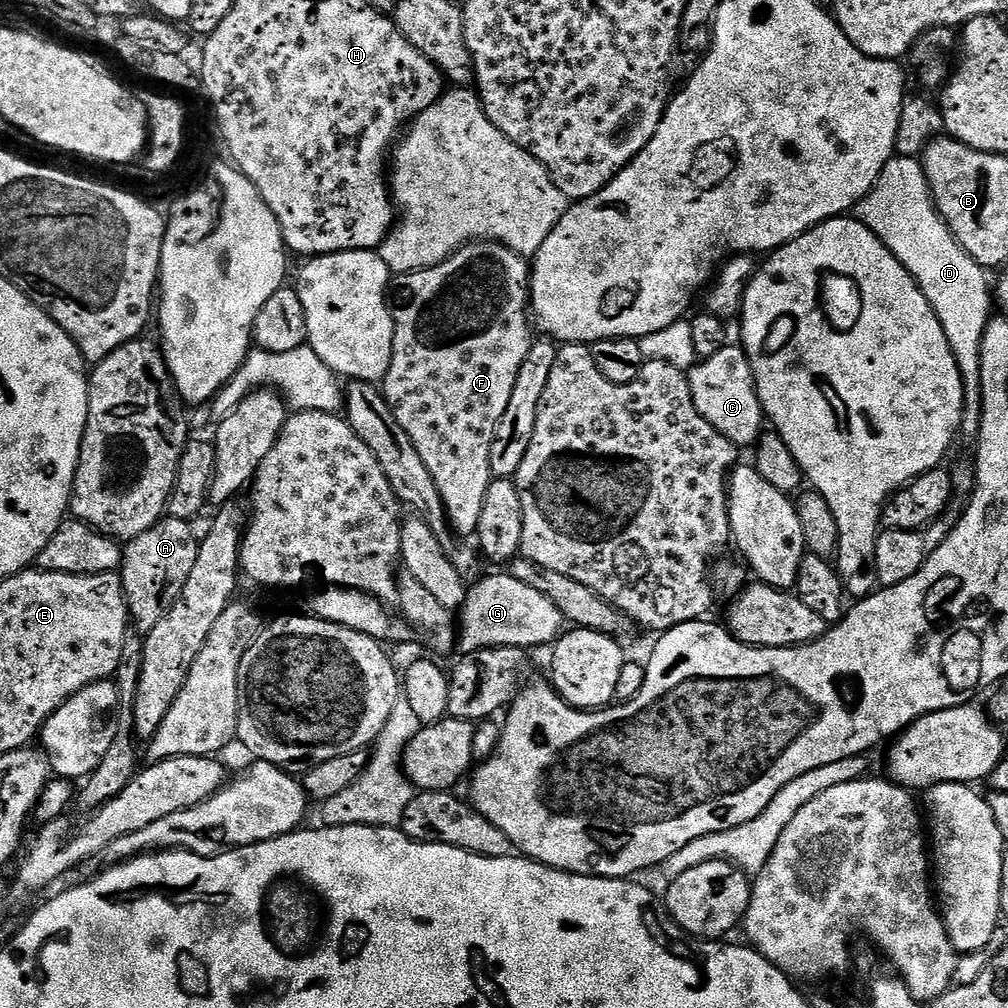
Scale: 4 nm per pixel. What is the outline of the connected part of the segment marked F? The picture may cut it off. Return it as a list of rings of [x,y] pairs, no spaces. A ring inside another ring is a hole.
[[[473,240],[433,268],[424,268],[420,272],[405,272],[395,277],[390,288],[390,307],[394,326],[394,346],[390,370],[382,381],[382,391],[388,405],[394,410],[394,418],[398,418],[398,426],[410,434],[410,442],[414,442],[414,450],[426,462],[426,470],[430,470],[430,478],[434,478],[434,486],[442,494],[442,502],[446,506],[449,525],[457,537],[475,537],[478,518],[482,518],[482,502],[486,498],[486,490],[494,479],[490,466],[490,446],[494,442],[494,434],[498,430],[498,422],[502,422],[502,414],[506,414],[506,406],[510,406],[510,394],[514,394],[514,382],[518,378],[518,370],[522,370],[522,362],[526,362],[526,354],[532,349],[534,336],[528,333],[530,328],[530,264],[525,257],[518,255],[504,244],[494,240]]]

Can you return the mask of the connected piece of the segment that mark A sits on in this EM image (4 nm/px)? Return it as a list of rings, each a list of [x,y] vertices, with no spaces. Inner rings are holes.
[[[165,518],[150,526],[146,534],[138,534],[138,538],[123,545],[118,575],[124,587],[128,614],[137,633],[146,634],[154,630],[186,587],[200,549],[198,532],[196,536],[192,527],[187,520]]]

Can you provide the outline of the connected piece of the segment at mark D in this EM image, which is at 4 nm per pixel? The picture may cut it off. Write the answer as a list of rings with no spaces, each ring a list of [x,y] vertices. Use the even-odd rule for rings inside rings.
[[[901,154],[893,155],[892,159],[886,162],[886,166],[882,170],[882,174],[878,178],[878,182],[868,192],[868,195],[863,196],[856,203],[856,207],[854,209],[854,216],[855,216],[855,219],[861,220],[865,224],[865,226],[867,226],[867,228],[871,230],[871,232],[874,233],[875,236],[878,237],[878,239],[884,243],[884,245],[886,245],[886,247],[890,250],[890,254],[894,254],[894,258],[898,258],[898,262],[902,262],[902,266],[904,267],[906,271],[909,272],[910,275],[912,275],[912,277],[914,278],[914,282],[922,290],[922,294],[926,294],[926,302],[930,302],[930,306],[934,310],[934,314],[938,314],[938,322],[942,322],[942,330],[944,331],[944,333],[946,334],[946,338],[950,342],[950,350],[954,350],[954,358],[958,362],[958,370],[960,371],[960,373],[962,374],[962,378],[964,379],[964,421],[960,423],[960,430],[961,430],[963,439],[966,438],[968,440],[975,441],[980,434],[980,419],[982,418],[982,390],[980,389],[980,367],[982,366],[982,338],[984,337],[984,331],[986,330],[986,326],[988,325],[989,319],[994,312],[994,292],[993,292],[993,289],[990,287],[990,280],[988,284],[989,273],[978,262],[974,262],[974,258],[970,258],[970,254],[966,254],[966,250],[962,250],[962,246],[956,241],[956,239],[954,238],[954,234],[951,232],[950,229],[948,229],[948,227],[946,226],[946,222],[938,214],[938,210],[936,209],[936,207],[934,206],[934,202],[932,201],[932,195],[930,194],[930,186],[926,182],[926,174],[924,173],[923,163],[921,163],[921,161],[917,159],[917,157],[915,160],[915,158],[912,156],[900,156],[900,155]]]

